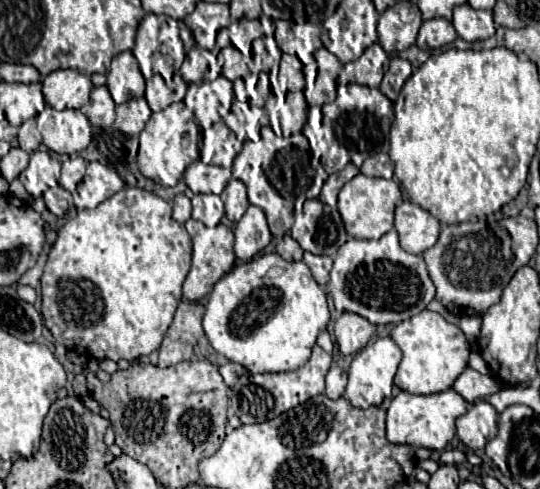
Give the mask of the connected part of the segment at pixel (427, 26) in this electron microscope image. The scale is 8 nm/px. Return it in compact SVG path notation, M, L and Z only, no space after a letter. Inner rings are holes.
M433 18L421 24L421 30L417 34L417 46L419 48L439 48L443 44L453 42L455 38L457 38L457 32L449 20Z

